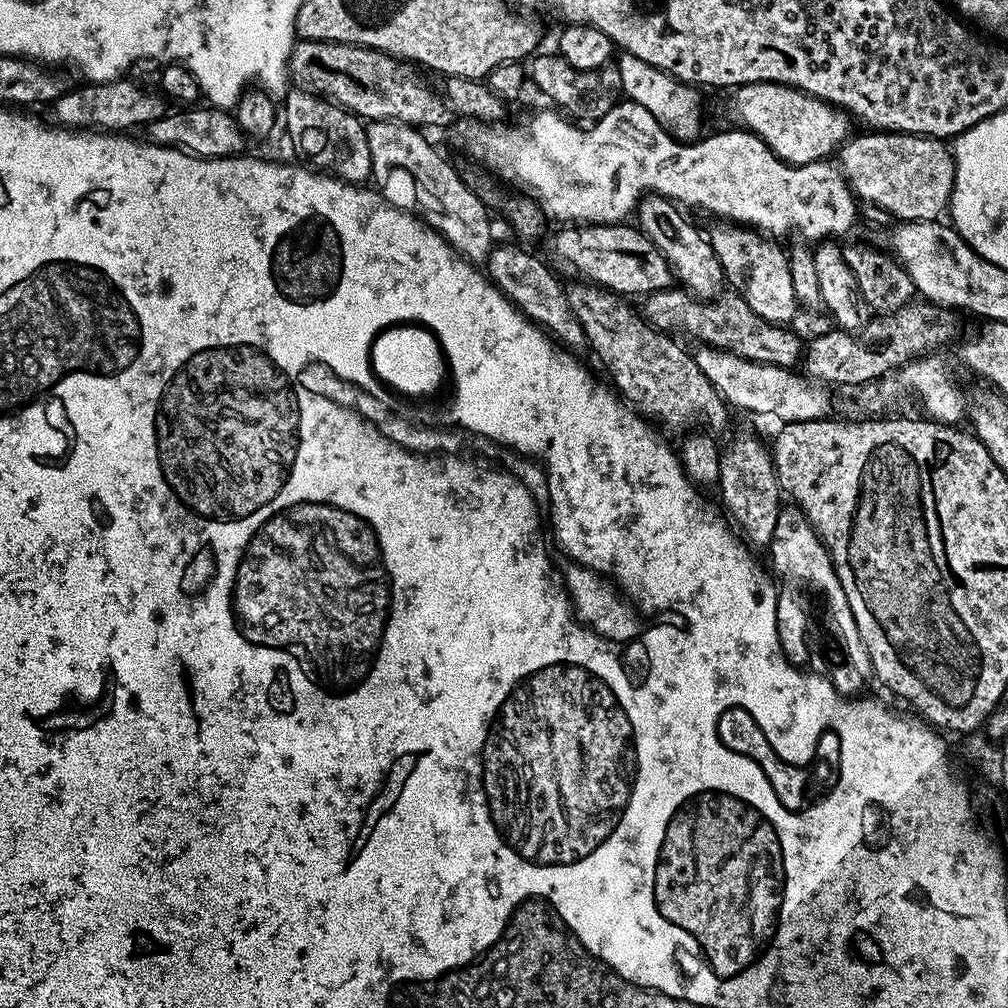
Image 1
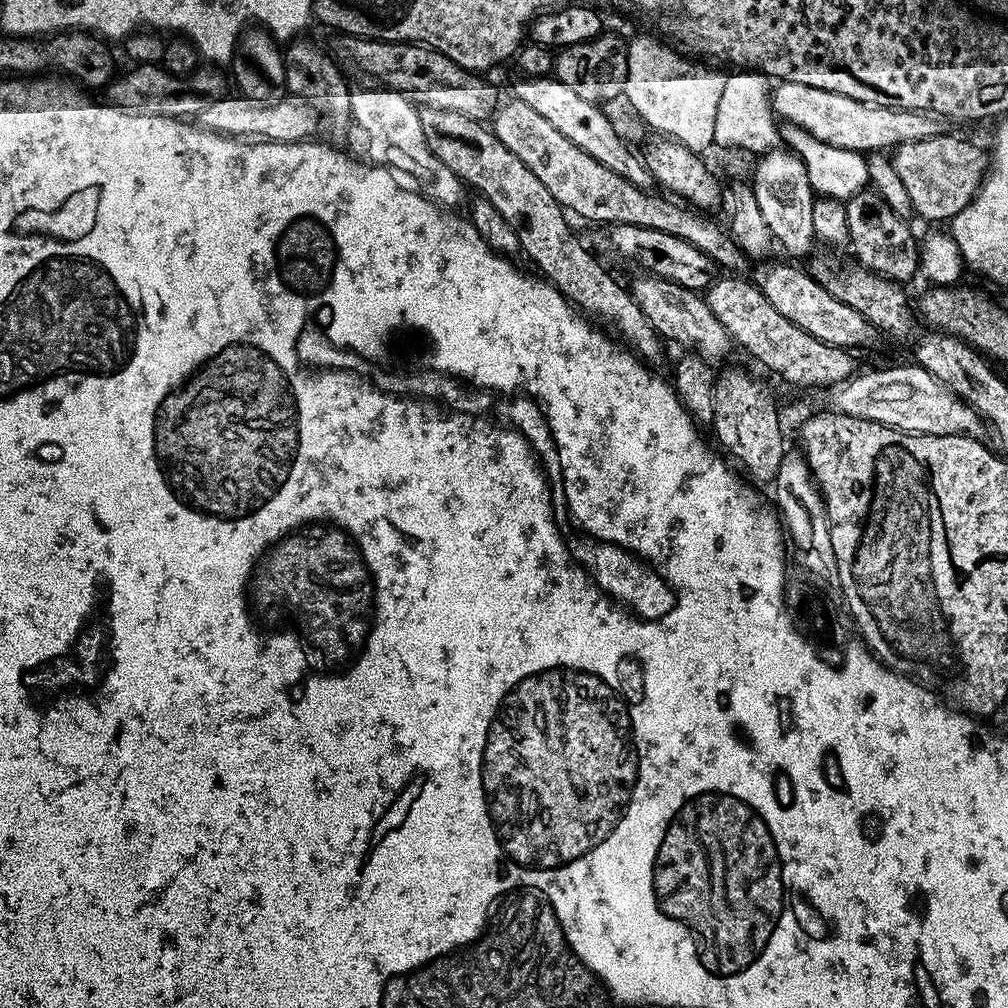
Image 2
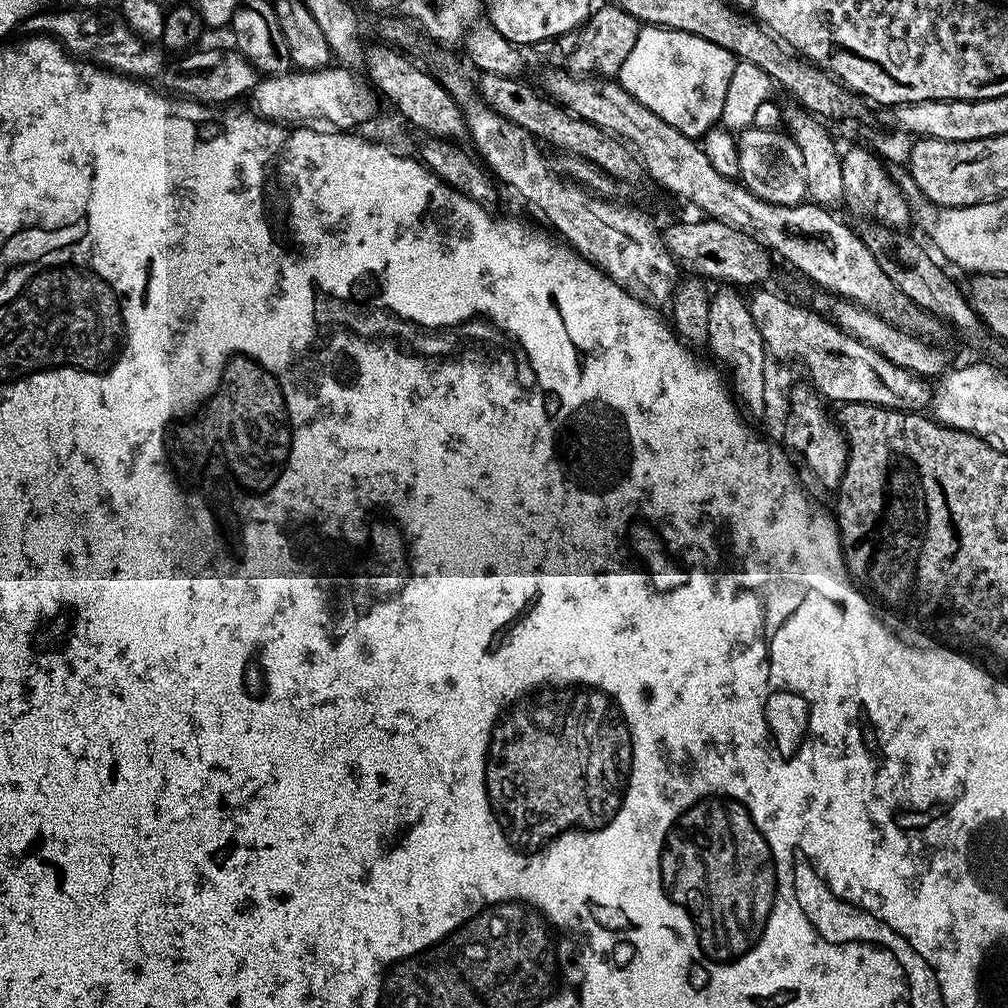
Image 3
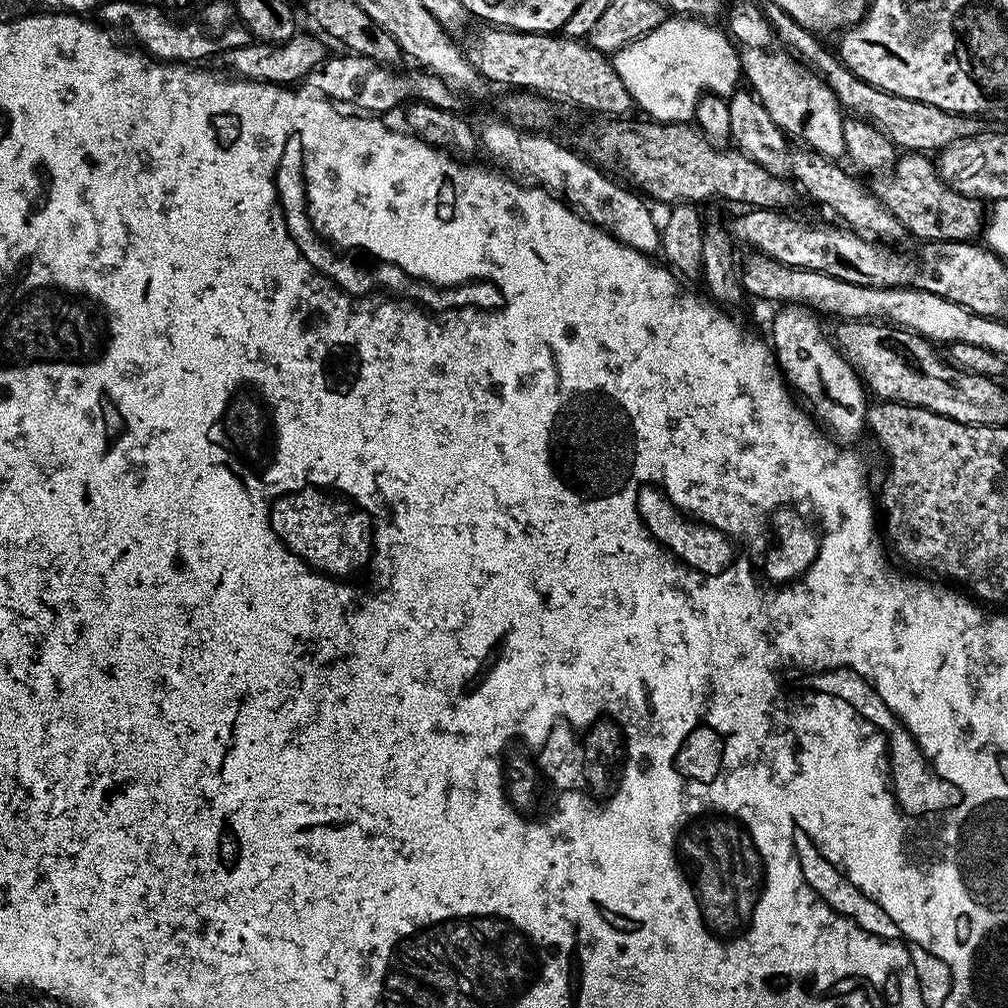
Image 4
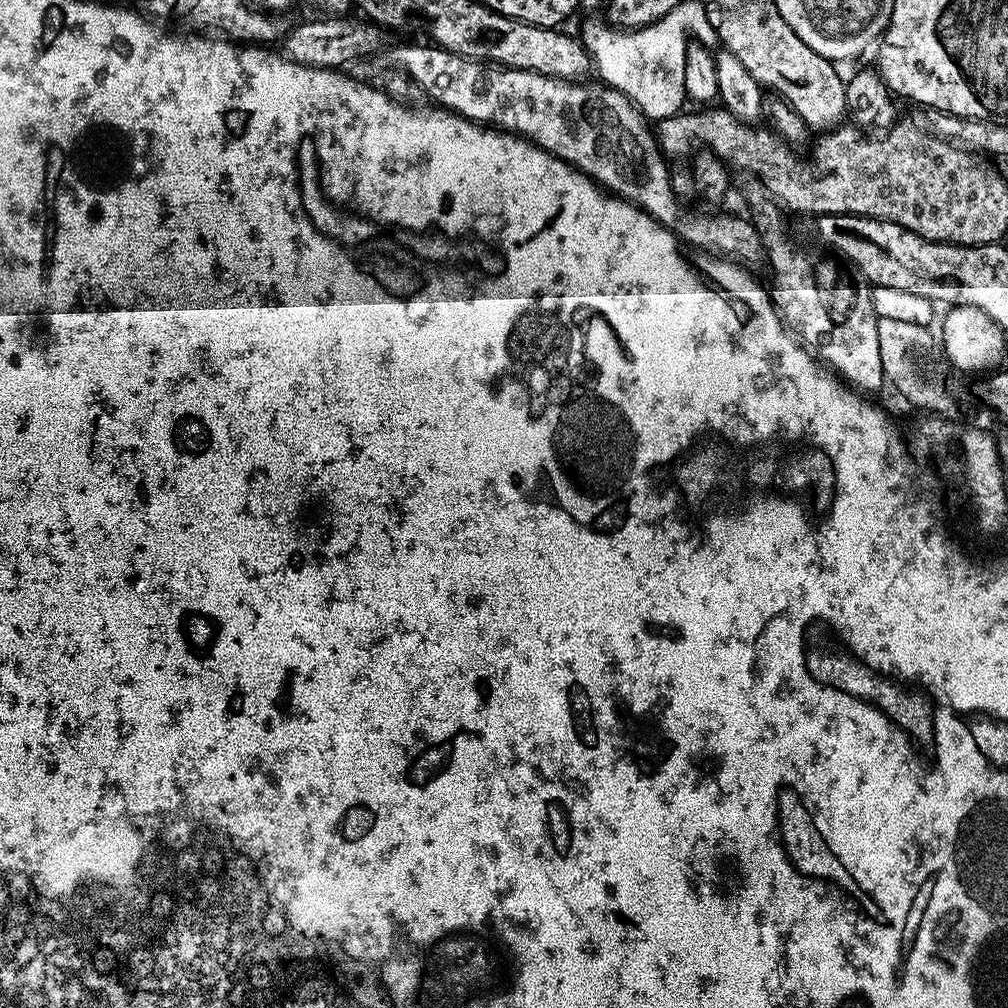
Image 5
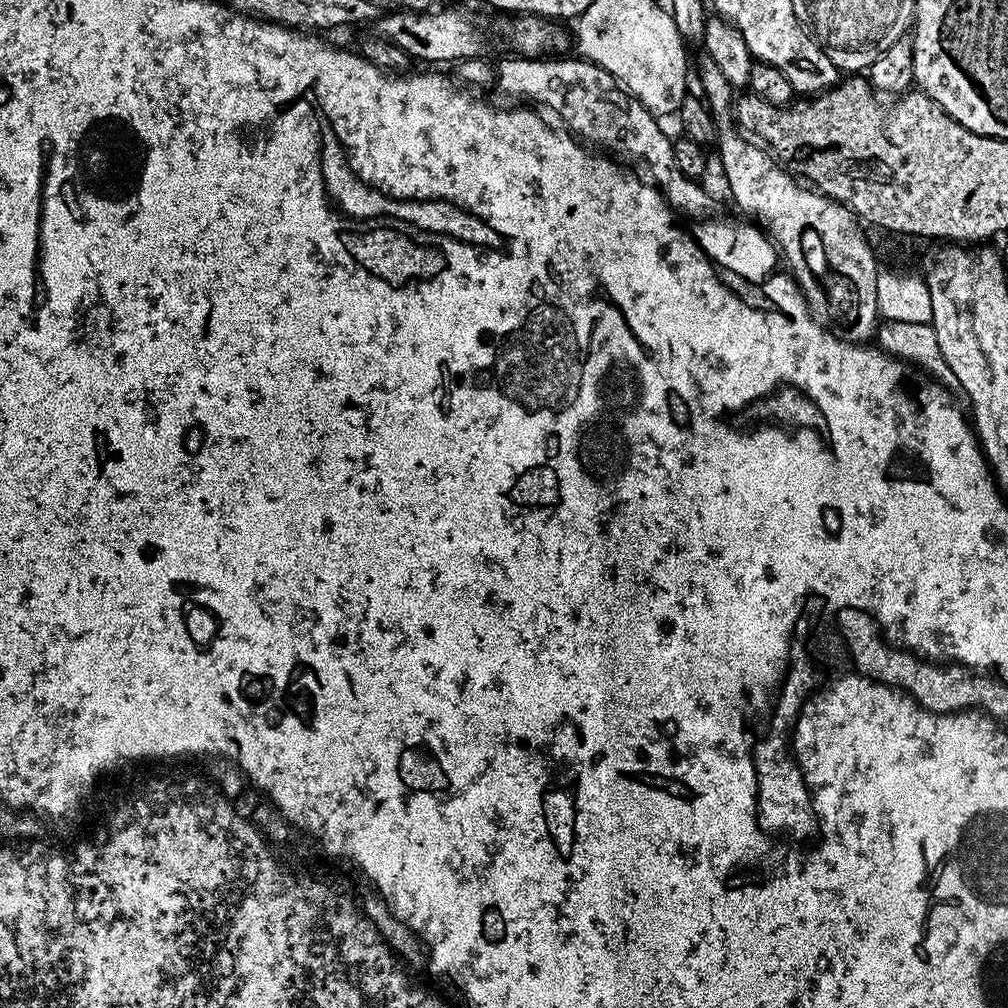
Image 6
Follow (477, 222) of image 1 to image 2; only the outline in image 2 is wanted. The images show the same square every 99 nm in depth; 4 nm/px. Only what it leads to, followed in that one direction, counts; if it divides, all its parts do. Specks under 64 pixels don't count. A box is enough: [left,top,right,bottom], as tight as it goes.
[351,86,466,209]

